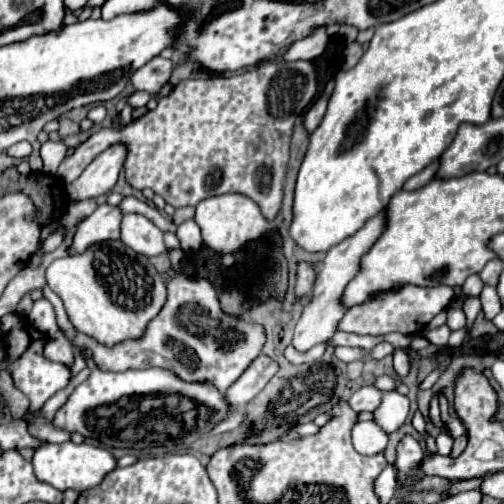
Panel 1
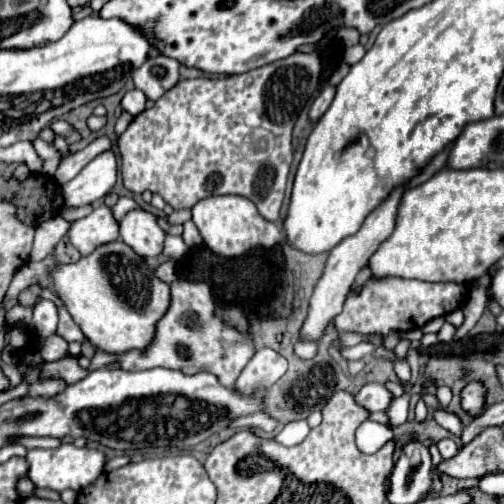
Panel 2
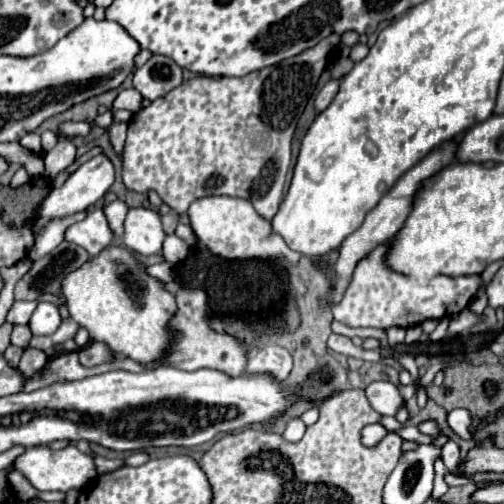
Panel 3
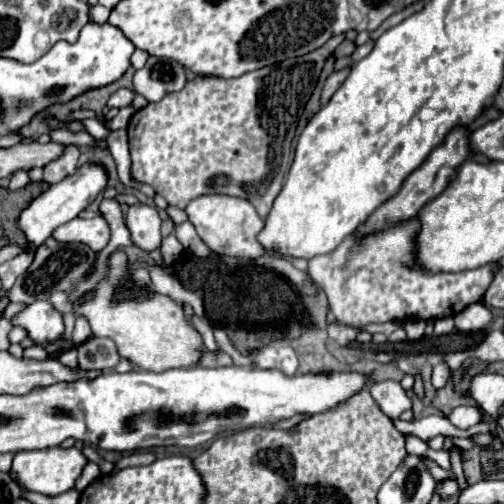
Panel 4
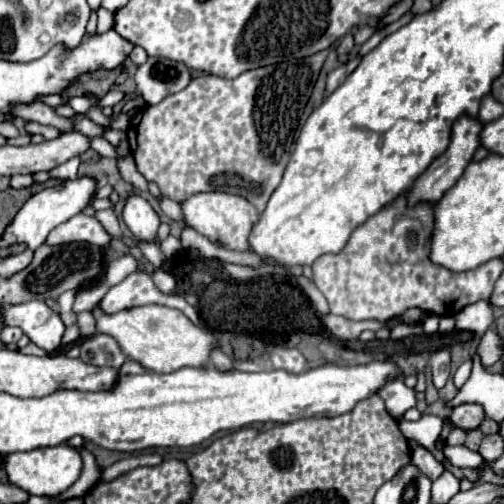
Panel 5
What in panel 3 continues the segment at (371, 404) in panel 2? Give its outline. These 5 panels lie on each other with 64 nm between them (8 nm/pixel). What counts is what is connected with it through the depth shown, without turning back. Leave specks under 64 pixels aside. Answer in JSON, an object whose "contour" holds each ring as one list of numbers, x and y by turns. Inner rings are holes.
{"contour":[[372,382,366,388,366,398,372,408,384,416,396,416,398,410,406,404,398,386,392,382]]}

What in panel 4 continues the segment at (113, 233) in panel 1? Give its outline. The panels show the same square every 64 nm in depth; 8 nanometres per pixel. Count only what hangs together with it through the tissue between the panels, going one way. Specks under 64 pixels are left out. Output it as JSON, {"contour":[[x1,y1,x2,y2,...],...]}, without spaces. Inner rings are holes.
{"contour":[[98,214,94,218,72,218,52,232,56,242,80,242,90,246,94,252,100,252,110,240,110,228,106,220]]}

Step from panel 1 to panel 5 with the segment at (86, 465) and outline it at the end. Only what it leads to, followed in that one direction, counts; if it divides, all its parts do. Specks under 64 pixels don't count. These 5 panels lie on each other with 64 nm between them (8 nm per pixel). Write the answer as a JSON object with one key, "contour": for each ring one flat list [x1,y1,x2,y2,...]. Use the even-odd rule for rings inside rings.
{"contour":[[58,444,56,448,36,448,32,452,14,452,8,456,2,456,2,470,6,472,6,478,10,484,26,490,28,494,60,494,66,488,70,488,80,472,82,472,82,458,76,448,68,444]]}

